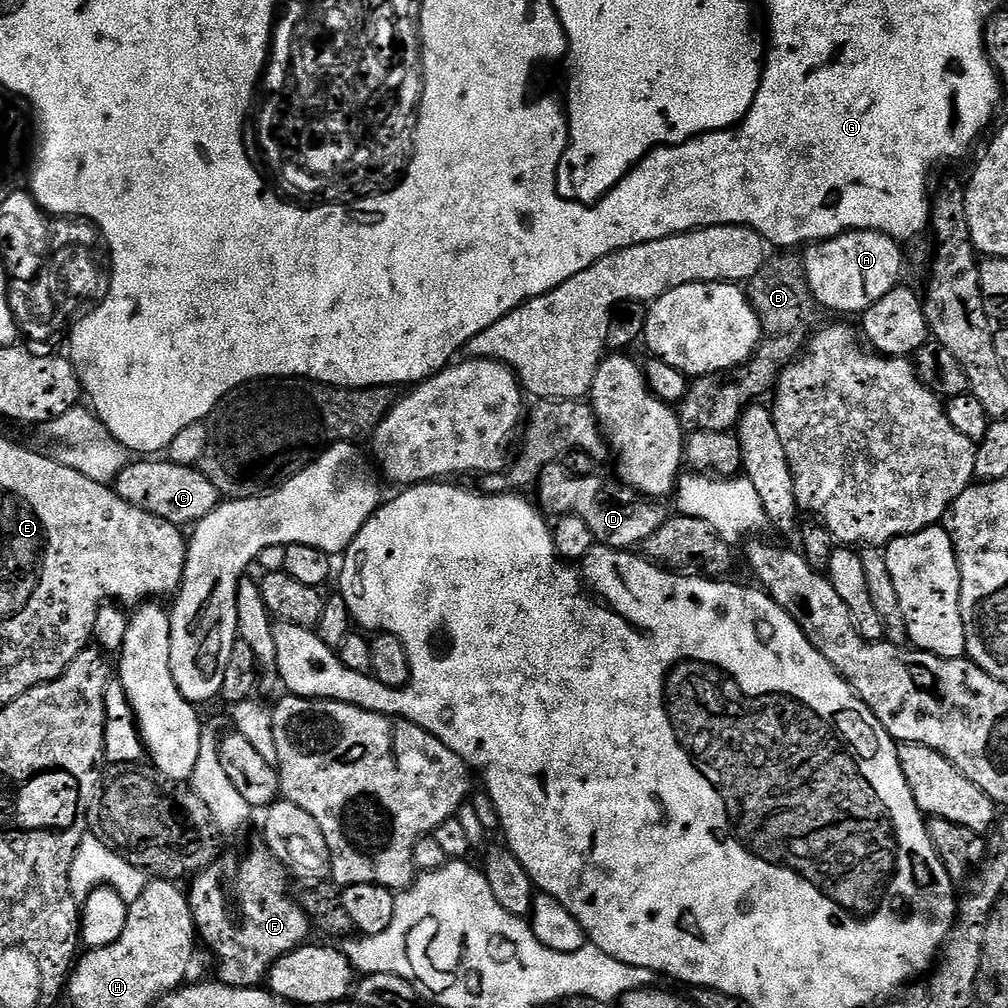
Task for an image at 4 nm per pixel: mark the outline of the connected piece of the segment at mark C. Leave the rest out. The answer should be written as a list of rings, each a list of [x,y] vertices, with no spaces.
[[[167,458],[137,460],[140,460],[137,464],[136,461],[129,462],[114,481],[117,496],[122,497],[127,504],[153,512],[158,518],[177,526],[195,526],[221,503],[220,492],[206,479],[199,467],[178,466]]]

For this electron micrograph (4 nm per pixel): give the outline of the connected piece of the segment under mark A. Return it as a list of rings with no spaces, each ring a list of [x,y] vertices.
[[[844,232],[829,240],[809,244],[803,249],[802,259],[806,278],[810,282],[812,296],[821,309],[829,308],[832,312],[856,312],[862,314],[878,298],[886,298],[890,290],[901,283],[900,271],[904,268],[904,256],[900,253],[901,245],[882,232]]]

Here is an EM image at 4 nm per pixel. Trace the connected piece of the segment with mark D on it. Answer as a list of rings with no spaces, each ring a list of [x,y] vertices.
[[[557,462],[540,469],[538,507],[552,518],[571,515],[582,518],[582,522],[590,526],[590,534],[597,545],[621,550],[635,549],[643,545],[644,540],[658,530],[658,526],[668,521],[669,509],[664,509],[659,499],[642,496],[616,478],[607,484],[600,476],[575,476],[562,465]]]

